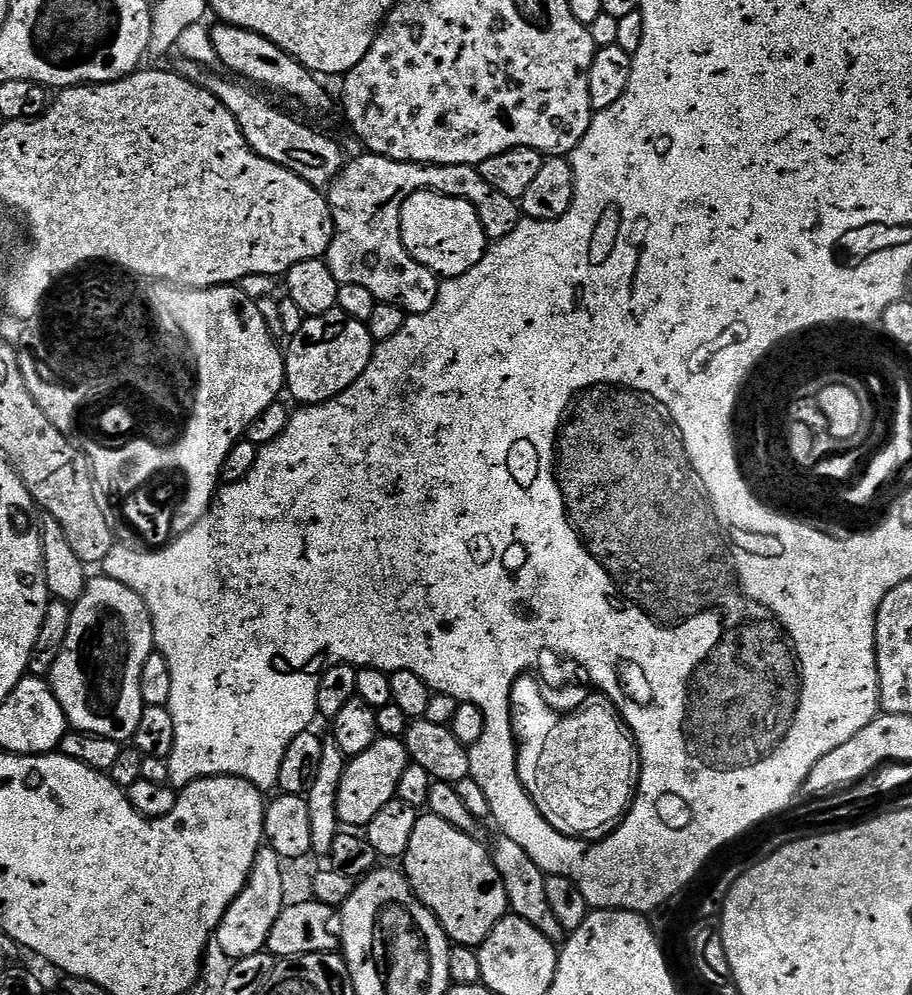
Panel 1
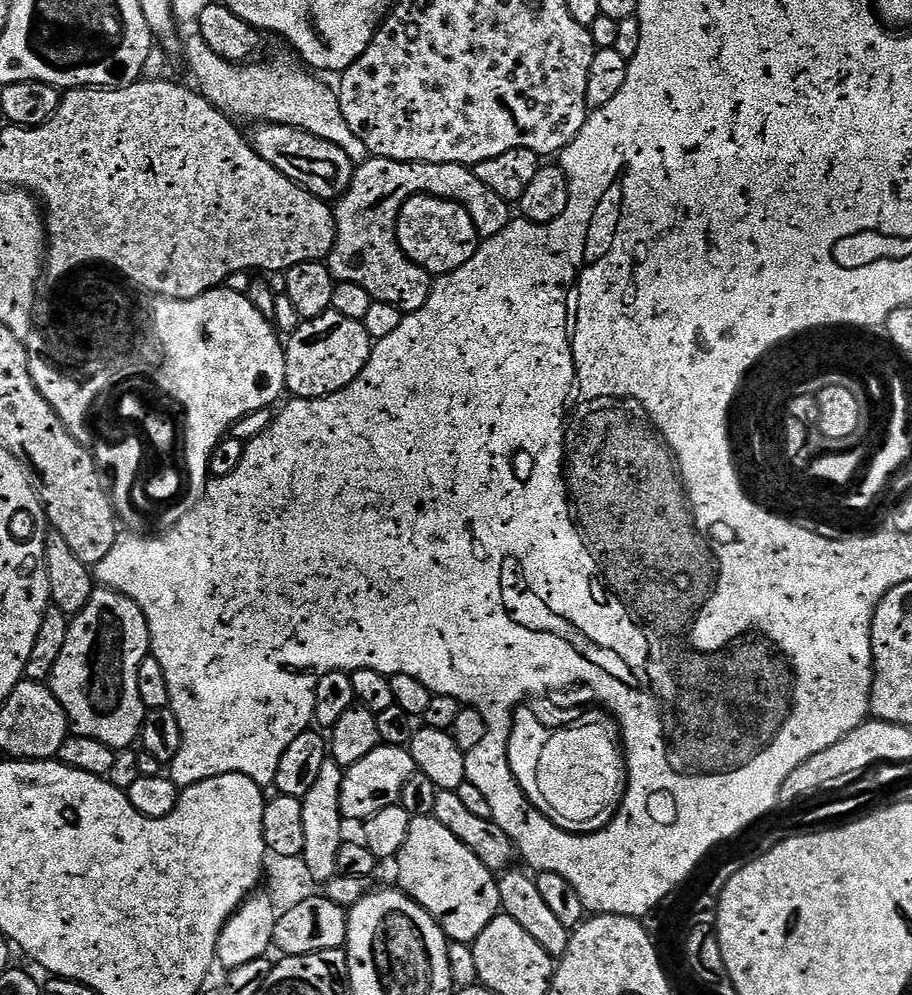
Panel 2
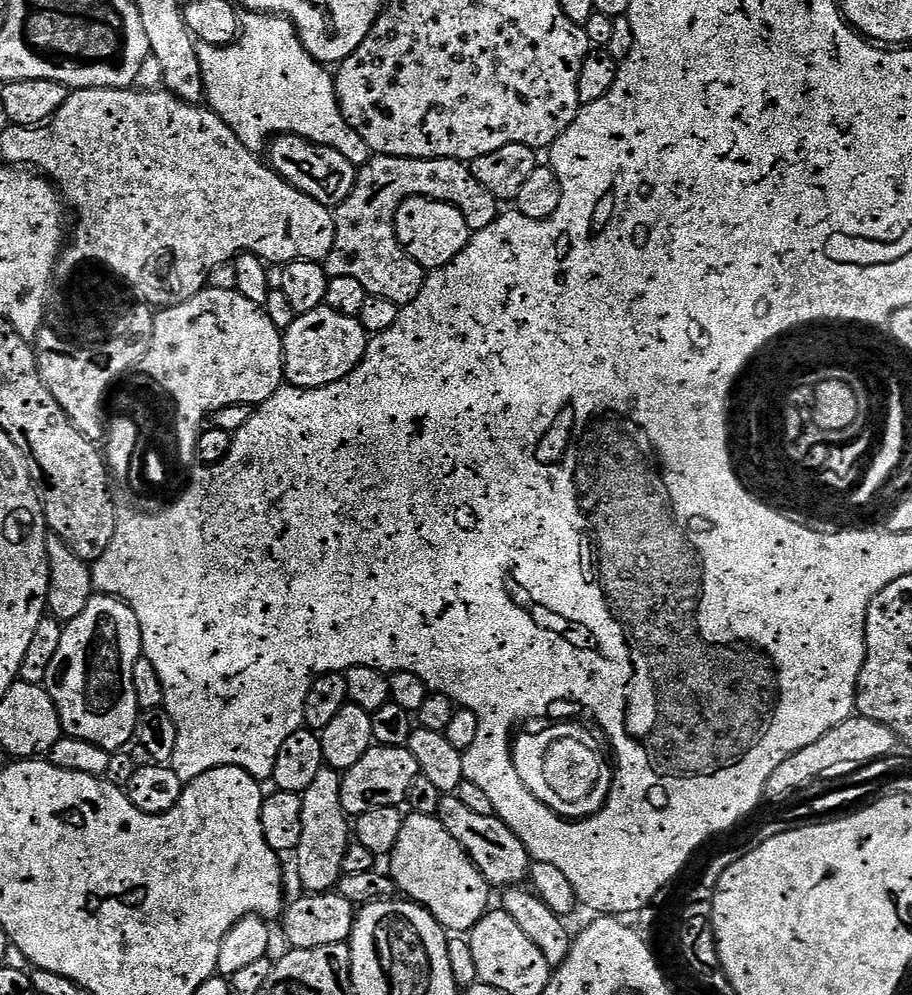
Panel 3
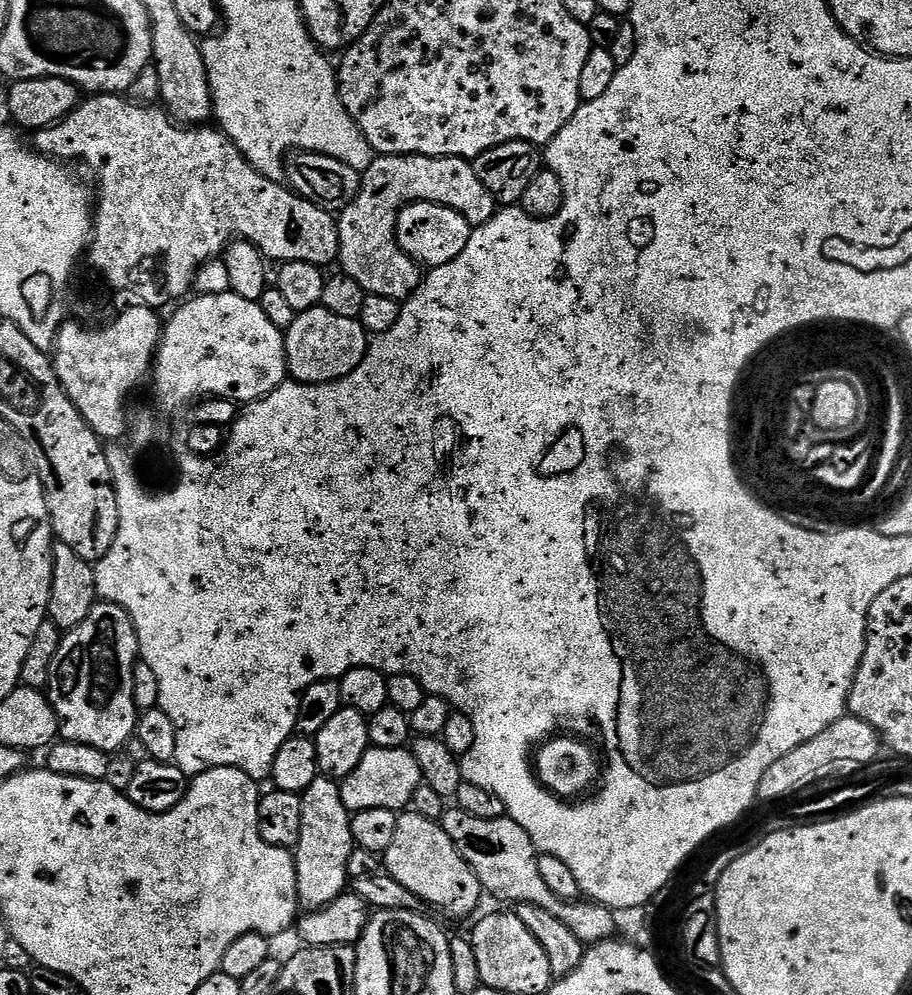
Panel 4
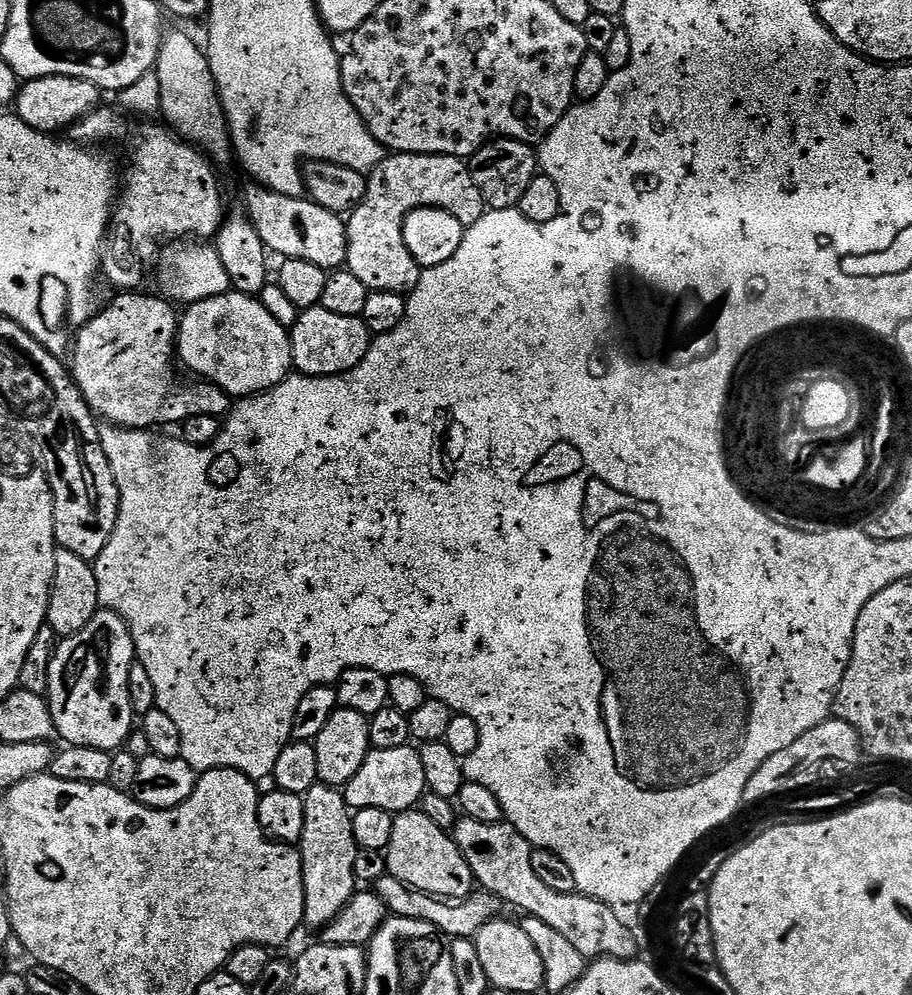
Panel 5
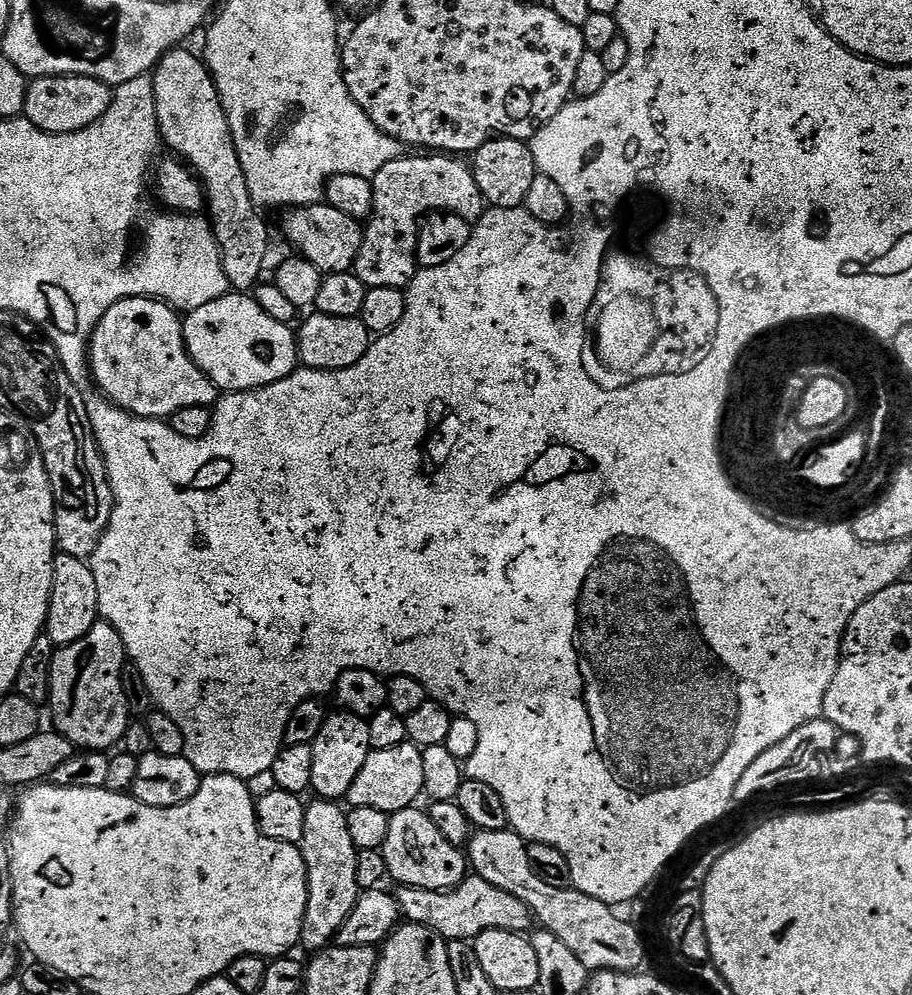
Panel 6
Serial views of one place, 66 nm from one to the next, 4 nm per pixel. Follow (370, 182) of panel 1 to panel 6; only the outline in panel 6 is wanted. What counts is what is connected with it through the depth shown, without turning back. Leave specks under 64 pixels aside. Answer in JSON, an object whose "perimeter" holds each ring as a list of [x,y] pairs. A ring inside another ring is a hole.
{"perimeter":[[[405,154],[394,162],[386,162],[382,170],[373,176],[372,189],[374,190],[374,206],[372,214],[363,225],[364,237],[362,246],[358,250],[355,274],[362,278],[368,288],[390,286],[401,290],[407,289],[418,271],[416,262],[416,236],[425,216],[433,212],[449,212],[458,218],[469,222],[479,221],[486,211],[484,195],[478,190],[478,182],[474,182],[474,174],[463,159],[452,154]]]}

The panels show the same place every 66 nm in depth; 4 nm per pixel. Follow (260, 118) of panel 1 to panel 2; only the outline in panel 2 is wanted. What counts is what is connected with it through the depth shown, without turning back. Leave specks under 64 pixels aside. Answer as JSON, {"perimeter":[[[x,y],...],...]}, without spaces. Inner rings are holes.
{"perimeter":[[[262,124],[255,130],[256,153],[270,162],[274,170],[286,174],[286,178],[305,188],[311,196],[317,196],[325,202],[335,202],[346,194],[357,169],[346,150],[334,146],[334,142],[326,142],[326,138],[318,138],[300,128],[285,124]]]}

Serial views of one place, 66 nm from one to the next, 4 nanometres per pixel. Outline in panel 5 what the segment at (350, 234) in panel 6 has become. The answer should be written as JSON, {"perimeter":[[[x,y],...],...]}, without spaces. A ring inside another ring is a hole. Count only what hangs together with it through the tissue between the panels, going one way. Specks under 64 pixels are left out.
{"perimeter":[[[252,186],[248,192],[248,208],[246,215],[252,221],[252,225],[258,230],[265,248],[269,253],[280,255],[280,258],[289,260],[305,260],[314,262],[314,266],[325,270],[340,270],[348,262],[348,230],[345,221],[339,215],[322,206],[318,206],[310,198],[298,196],[283,196],[272,192],[269,188]]]}

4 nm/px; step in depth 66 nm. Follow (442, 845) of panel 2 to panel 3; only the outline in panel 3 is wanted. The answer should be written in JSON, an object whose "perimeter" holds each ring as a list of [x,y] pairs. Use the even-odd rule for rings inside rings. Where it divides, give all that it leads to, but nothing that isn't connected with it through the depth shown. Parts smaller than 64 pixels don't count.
{"perimeter":[[[413,811],[405,815],[390,863],[390,875],[397,889],[413,904],[425,908],[449,933],[471,933],[472,927],[490,910],[490,885],[486,878],[435,816]]]}

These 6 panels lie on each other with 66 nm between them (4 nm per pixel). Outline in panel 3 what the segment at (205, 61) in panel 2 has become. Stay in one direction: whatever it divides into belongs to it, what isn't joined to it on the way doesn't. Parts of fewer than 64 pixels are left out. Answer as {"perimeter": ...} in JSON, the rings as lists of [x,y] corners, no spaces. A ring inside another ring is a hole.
{"perimeter":[[[249,11],[247,15],[243,17],[242,31],[239,40],[237,40],[235,44],[227,44],[225,48],[222,46],[214,46],[213,44],[203,45],[202,63],[204,65],[204,91],[206,93],[207,107],[220,115],[222,122],[226,122],[226,126],[230,126],[230,130],[234,130],[234,134],[238,134],[242,146],[246,146],[251,152],[257,154],[263,153],[263,148],[265,151],[265,149],[269,147],[270,141],[277,136],[301,136],[303,140],[309,140],[315,144],[330,146],[334,150],[338,150],[338,154],[350,158],[350,162],[357,166],[363,166],[372,159],[374,155],[372,149],[366,146],[366,142],[358,134],[358,130],[351,128],[347,118],[342,114],[340,100],[336,96],[336,81],[333,73],[329,71],[325,65],[319,64],[319,62],[310,55],[296,32],[296,25],[284,16],[269,16],[267,12]]]}

